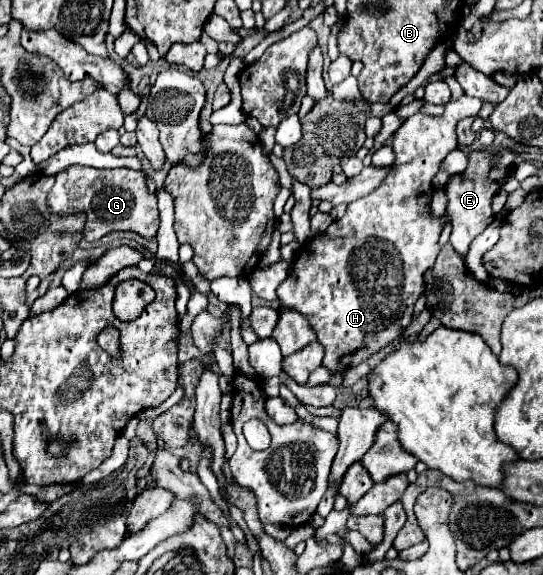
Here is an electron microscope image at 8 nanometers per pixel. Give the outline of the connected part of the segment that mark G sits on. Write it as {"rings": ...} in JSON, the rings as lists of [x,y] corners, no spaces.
{"rings":[[[69,166],[69,168],[61,170],[55,176],[55,186],[51,188],[51,192],[47,196],[47,206],[57,216],[69,216],[69,214],[85,212],[87,220],[85,220],[85,228],[83,228],[83,238],[87,242],[97,242],[105,234],[117,232],[117,230],[121,230],[121,232],[135,232],[135,234],[143,236],[145,240],[153,240],[157,236],[157,228],[159,228],[157,198],[155,198],[155,194],[147,192],[145,174],[143,172],[135,172],[131,168],[97,170],[97,168],[87,168],[87,166]]]}

